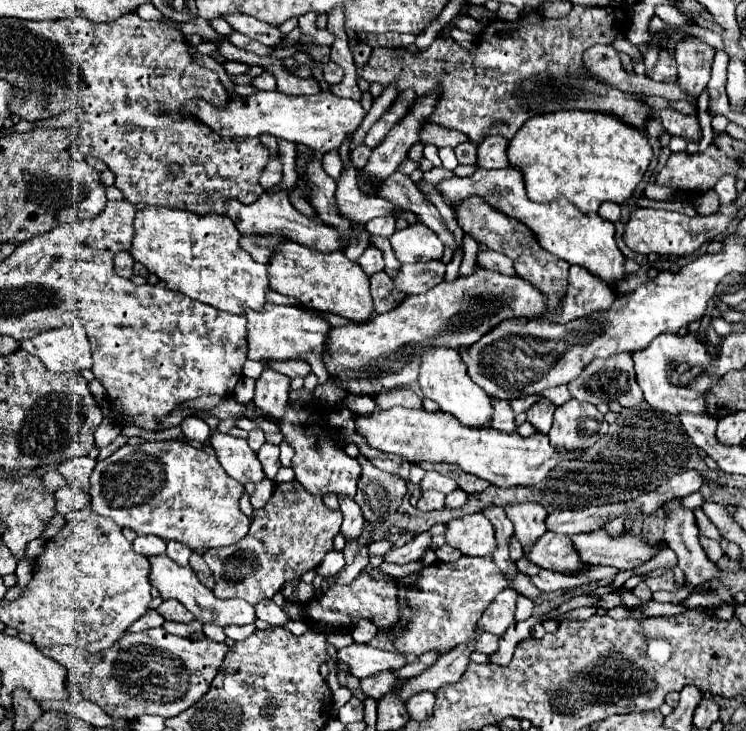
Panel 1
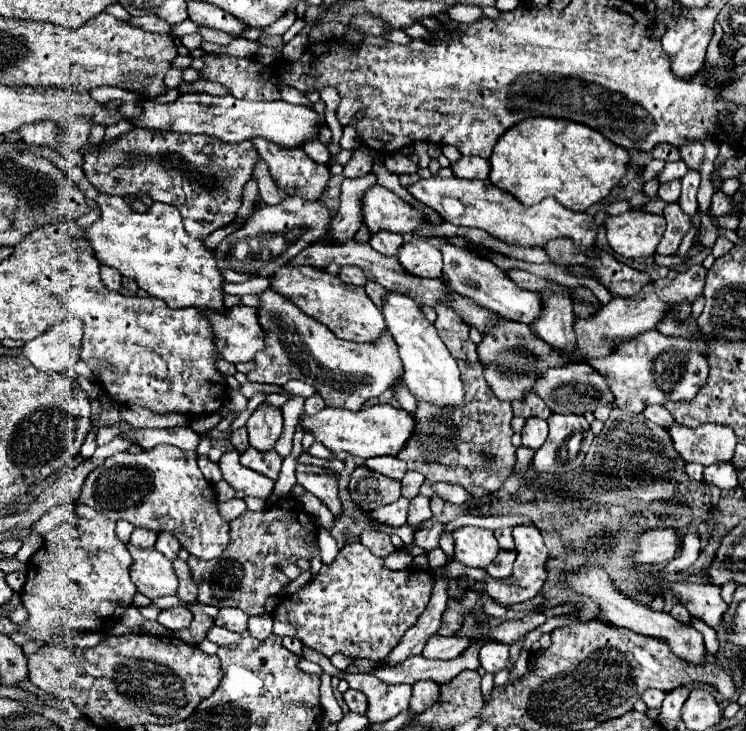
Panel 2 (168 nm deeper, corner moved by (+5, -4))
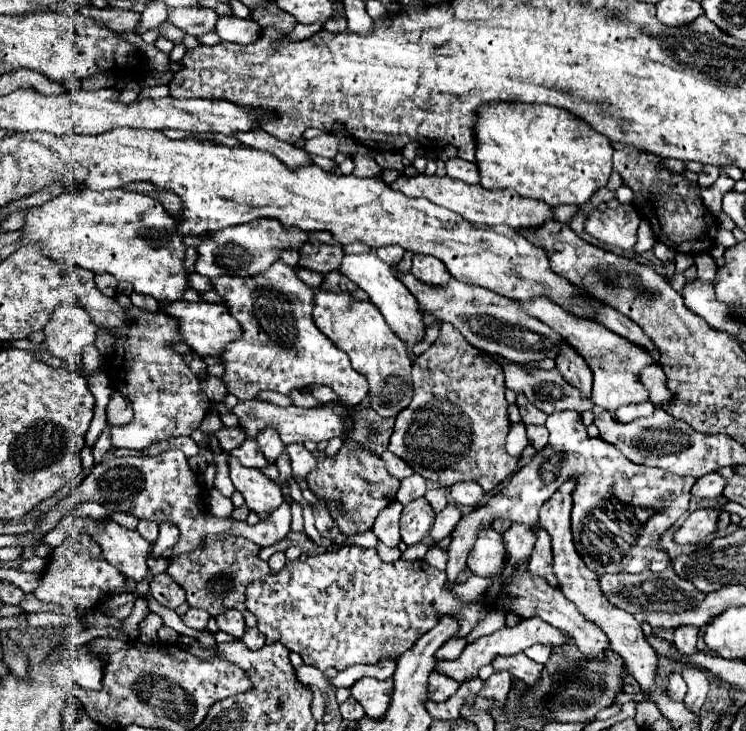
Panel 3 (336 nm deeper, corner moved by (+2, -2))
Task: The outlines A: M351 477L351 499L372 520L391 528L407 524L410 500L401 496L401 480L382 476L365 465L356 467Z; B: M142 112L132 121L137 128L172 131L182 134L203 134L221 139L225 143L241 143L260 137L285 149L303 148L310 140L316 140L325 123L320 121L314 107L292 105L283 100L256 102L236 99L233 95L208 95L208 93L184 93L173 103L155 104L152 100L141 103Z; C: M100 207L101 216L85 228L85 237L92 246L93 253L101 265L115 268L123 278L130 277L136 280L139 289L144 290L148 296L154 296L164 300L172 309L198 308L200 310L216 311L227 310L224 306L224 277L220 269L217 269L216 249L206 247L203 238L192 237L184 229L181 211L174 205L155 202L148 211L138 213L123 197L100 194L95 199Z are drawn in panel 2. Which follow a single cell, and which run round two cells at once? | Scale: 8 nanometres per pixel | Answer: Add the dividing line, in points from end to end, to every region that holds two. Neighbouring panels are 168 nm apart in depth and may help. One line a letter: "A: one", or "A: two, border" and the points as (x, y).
A: two, border (401, 496), (392, 502), (367, 512)
B: one
C: one

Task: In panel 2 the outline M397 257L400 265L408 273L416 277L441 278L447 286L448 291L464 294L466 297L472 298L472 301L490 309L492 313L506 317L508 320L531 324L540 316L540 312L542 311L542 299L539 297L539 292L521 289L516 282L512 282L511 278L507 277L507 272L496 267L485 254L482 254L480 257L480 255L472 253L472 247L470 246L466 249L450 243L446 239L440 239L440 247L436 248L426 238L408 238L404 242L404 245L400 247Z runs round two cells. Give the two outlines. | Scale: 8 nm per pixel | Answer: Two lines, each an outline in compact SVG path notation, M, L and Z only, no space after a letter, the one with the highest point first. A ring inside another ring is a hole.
M426 238L406 239L397 257L403 269L416 277L441 278L443 257Z
M440 239L440 247L437 248L443 257L443 270L441 279L448 291L464 294L472 301L490 309L492 313L506 317L508 320L531 324L542 311L542 299L539 292L521 289L516 282L507 277L507 272L496 267L485 254L472 253L472 247L463 248Z

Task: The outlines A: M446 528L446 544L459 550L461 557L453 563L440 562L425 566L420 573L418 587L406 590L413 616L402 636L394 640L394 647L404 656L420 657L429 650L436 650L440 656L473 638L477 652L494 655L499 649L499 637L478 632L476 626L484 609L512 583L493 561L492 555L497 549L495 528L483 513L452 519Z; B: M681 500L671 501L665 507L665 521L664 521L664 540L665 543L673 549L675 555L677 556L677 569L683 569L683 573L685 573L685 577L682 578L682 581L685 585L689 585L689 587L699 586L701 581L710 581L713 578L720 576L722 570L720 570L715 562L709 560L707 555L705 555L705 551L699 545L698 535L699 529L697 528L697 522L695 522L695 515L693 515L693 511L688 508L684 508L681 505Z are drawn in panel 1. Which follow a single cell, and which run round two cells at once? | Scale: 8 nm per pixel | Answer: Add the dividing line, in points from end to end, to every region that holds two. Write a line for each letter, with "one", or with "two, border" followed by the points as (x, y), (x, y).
A: two, border (461, 554), (476, 556), (491, 556)
B: one

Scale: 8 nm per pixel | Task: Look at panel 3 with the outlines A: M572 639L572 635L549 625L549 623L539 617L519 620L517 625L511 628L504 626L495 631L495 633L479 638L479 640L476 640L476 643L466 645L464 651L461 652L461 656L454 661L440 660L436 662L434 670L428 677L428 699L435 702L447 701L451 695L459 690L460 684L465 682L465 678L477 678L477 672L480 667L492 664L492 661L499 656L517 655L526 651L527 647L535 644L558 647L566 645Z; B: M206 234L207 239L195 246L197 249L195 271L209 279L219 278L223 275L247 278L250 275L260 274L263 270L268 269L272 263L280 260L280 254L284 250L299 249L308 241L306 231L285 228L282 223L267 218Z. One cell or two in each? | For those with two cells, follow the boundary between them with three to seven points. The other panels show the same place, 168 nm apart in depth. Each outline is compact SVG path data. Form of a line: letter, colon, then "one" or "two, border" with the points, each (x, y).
A: two, border (434, 670), (447, 674), (460, 683)
B: one

